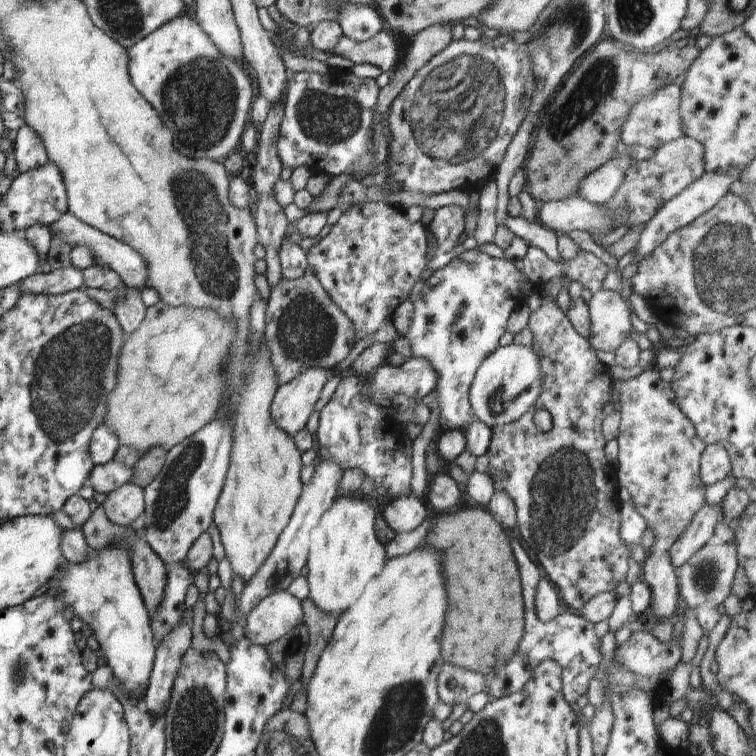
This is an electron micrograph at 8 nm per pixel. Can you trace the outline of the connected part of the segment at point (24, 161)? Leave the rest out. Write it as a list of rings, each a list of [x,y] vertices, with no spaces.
[[[24,124],[17,130],[17,137],[13,143],[18,172],[32,171],[43,167],[49,161],[42,139],[28,125]]]

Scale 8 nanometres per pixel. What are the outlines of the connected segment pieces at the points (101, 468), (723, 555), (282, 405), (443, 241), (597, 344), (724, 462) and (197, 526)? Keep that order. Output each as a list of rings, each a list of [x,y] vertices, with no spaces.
[[[108,461],[94,465],[89,474],[88,484],[95,492],[108,494],[131,480],[132,469],[126,468],[120,461]]]
[[[706,543],[699,551],[696,551],[680,570],[678,577],[679,596],[686,602],[688,609],[693,610],[698,624],[704,634],[708,634],[721,618],[718,605],[722,604],[732,590],[734,574],[738,568],[736,544],[712,544]]]
[[[307,368],[278,387],[270,407],[272,420],[278,428],[292,436],[305,428],[330,375],[336,374],[329,373],[325,368]]]
[[[459,206],[439,208],[429,223],[428,231],[434,236],[434,246],[429,247],[426,260],[427,268],[444,268],[460,250],[460,236],[464,232],[466,212]]]
[[[597,290],[588,302],[589,335],[594,350],[615,352],[626,337],[633,336],[630,306],[619,292]]]
[[[716,443],[705,445],[699,464],[700,478],[706,486],[712,486],[718,480],[730,475],[731,462],[726,449]]]
[[[224,407],[224,412],[220,416],[203,426],[192,436],[175,444],[167,452],[162,470],[160,470],[158,476],[148,486],[145,486],[144,512],[131,524],[130,528],[135,531],[140,539],[144,539],[152,547],[152,550],[164,561],[166,566],[178,563],[184,564],[194,541],[203,532],[206,532],[213,521],[213,510],[224,484],[224,477],[230,462],[230,451],[231,426],[227,422]]]

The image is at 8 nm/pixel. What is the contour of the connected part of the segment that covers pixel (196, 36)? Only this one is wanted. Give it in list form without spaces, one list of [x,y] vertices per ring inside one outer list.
[[[187,14],[169,20],[148,36],[131,44],[128,49],[128,72],[134,88],[147,100],[164,124],[171,130],[174,148],[188,158],[225,160],[238,144],[248,123],[248,109],[252,104],[252,86],[241,62],[224,56],[200,28],[196,19]]]

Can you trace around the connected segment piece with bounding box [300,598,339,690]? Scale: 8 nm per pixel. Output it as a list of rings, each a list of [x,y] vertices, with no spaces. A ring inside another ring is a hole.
[[[309,598],[302,600],[303,622],[309,628],[309,643],[303,660],[301,681],[303,687],[307,688],[308,681],[316,668],[319,656],[324,647],[330,642],[334,627],[339,616],[318,608]]]

